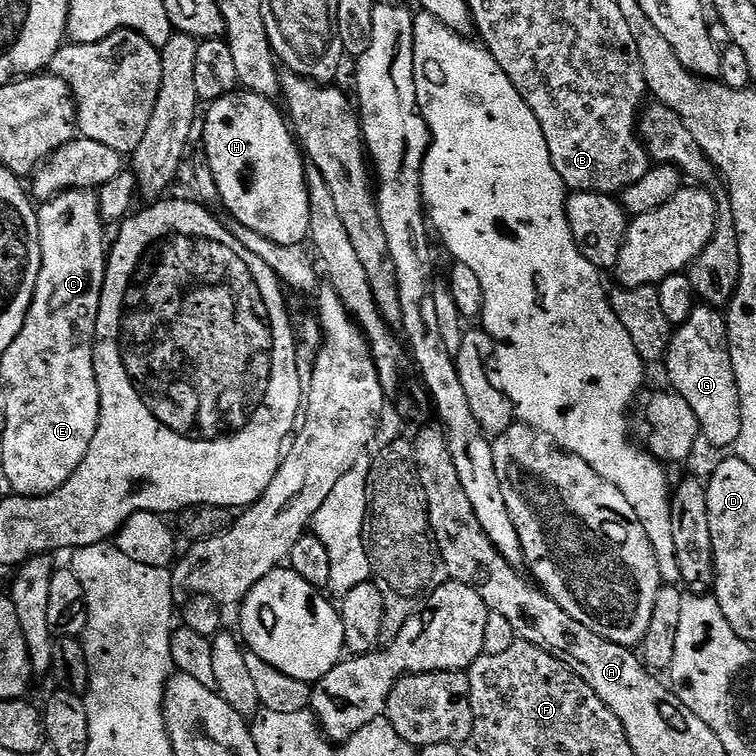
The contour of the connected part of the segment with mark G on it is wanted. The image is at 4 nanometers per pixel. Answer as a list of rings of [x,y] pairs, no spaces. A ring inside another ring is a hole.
[[[700,304],[693,307],[686,321],[679,323],[671,340],[668,340],[664,355],[666,374],[675,395],[682,399],[694,410],[696,421],[699,423],[701,437],[707,439],[716,448],[731,449],[735,445],[740,430],[740,406],[736,398],[736,379],[732,363],[728,357],[728,329],[723,315],[709,305]]]

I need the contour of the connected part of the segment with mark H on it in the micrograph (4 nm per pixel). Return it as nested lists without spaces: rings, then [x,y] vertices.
[[[247,90],[237,91],[210,104],[208,121],[204,124],[203,151],[207,153],[223,206],[229,208],[231,219],[256,231],[270,242],[281,246],[303,245],[309,239],[310,206],[308,183],[304,180],[306,160],[290,131],[290,124],[266,96]]]

